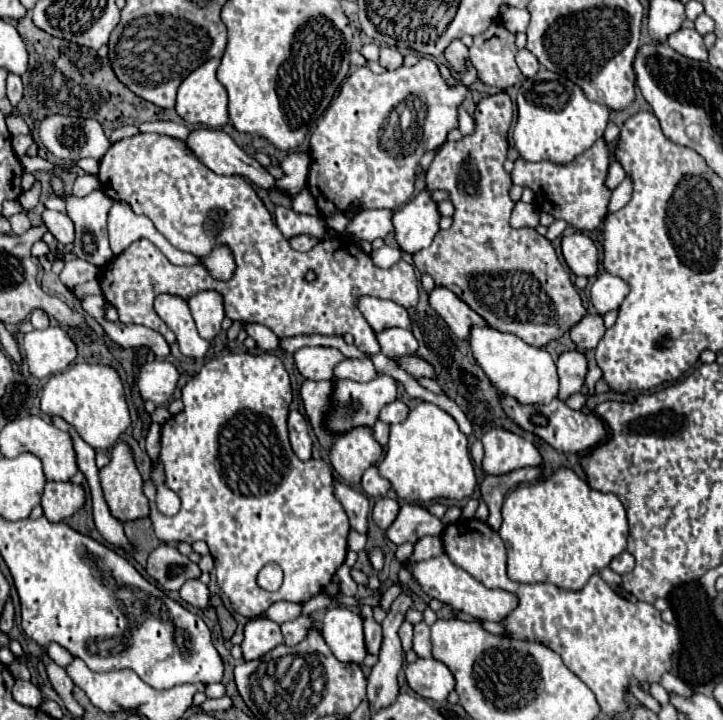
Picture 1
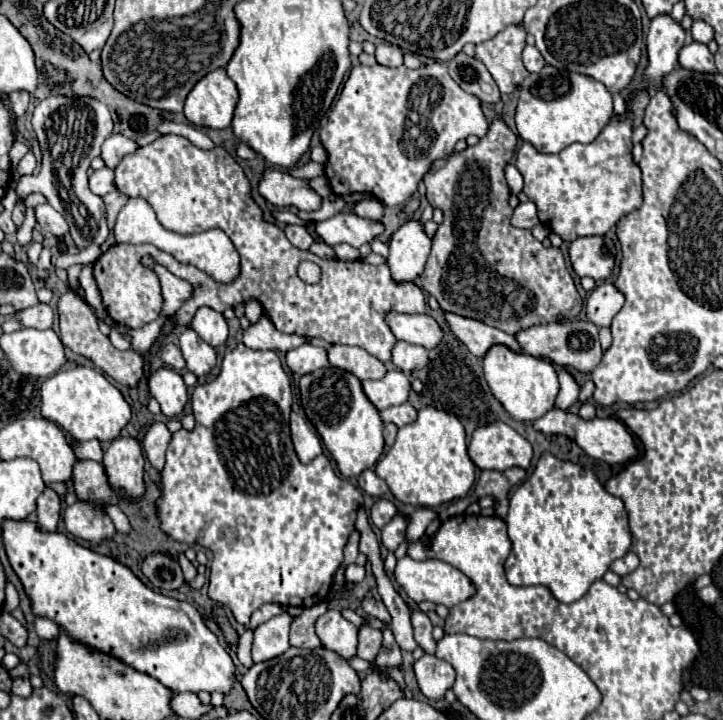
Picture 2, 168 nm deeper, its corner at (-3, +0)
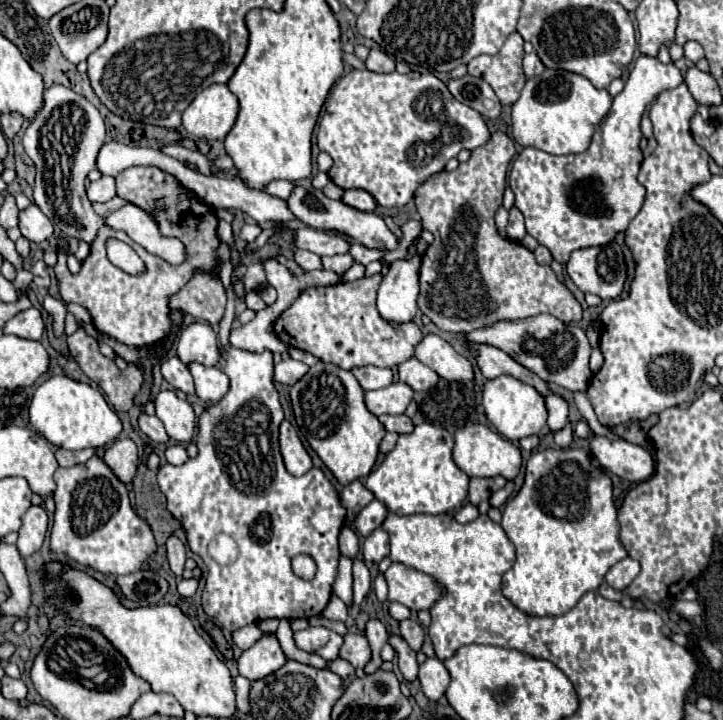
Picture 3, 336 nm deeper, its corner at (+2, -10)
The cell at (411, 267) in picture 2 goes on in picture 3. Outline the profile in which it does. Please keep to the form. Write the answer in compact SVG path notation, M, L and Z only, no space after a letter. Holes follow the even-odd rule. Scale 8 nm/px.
M417 254L411 260L399 260L391 264L377 294L377 312L383 320L403 324L415 318L419 294L419 264L421 258Z

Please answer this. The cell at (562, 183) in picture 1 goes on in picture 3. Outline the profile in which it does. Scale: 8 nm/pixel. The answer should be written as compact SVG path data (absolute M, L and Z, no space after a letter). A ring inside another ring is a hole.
M639 56L635 60L633 70L629 72L629 78L625 82L625 88L613 98L613 106L607 112L607 116L597 126L591 146L581 154L567 154L567 156L553 156L539 148L525 148L517 160L511 166L509 174L509 186L515 192L515 206L525 216L527 232L541 244L547 246L553 258L565 266L573 250L589 248L589 246L603 246L609 244L619 232L625 232L629 222L639 212L645 188L637 182L637 174L643 162L643 152L639 148L641 140L641 116L645 108L663 92L677 88L683 82L683 74L679 68L671 64L661 64L657 58L651 56Z

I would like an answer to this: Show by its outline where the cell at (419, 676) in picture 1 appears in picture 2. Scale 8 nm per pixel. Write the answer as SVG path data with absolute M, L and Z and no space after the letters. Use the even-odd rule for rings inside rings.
M424 654L420 660L416 660L414 674L422 694L432 700L442 700L446 690L454 686L456 678L456 670L452 668L452 664L430 654Z

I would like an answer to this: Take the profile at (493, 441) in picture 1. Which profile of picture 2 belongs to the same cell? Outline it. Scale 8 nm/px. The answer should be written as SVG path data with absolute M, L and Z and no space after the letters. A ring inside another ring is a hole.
M492 422L476 430L468 444L468 454L480 470L504 472L506 468L530 468L532 464L530 442L504 422Z

